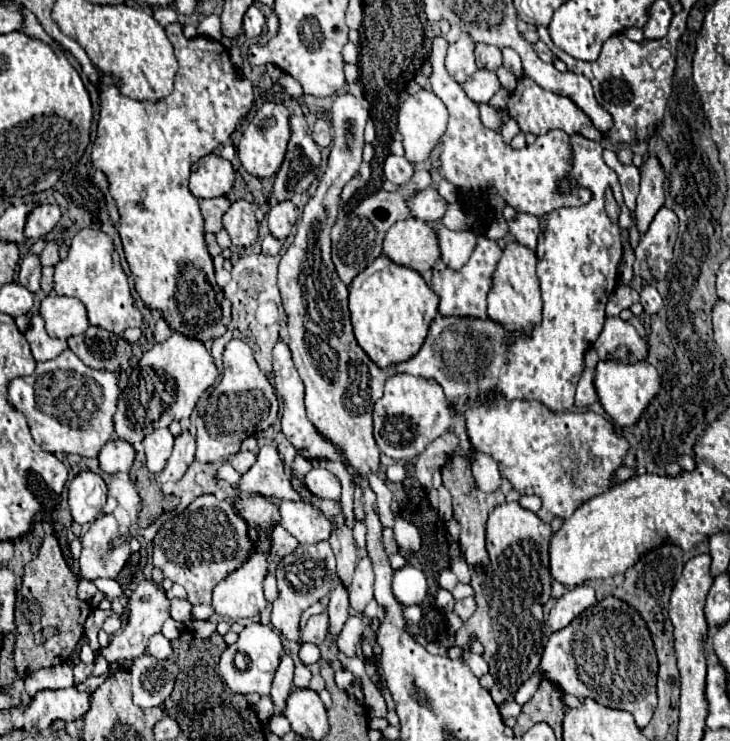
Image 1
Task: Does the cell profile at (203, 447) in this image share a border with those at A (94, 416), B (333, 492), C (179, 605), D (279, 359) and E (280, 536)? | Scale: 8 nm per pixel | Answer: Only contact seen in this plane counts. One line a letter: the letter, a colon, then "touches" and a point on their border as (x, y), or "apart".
A: apart
B: apart
C: apart
D: touches (277, 397)
E: apart

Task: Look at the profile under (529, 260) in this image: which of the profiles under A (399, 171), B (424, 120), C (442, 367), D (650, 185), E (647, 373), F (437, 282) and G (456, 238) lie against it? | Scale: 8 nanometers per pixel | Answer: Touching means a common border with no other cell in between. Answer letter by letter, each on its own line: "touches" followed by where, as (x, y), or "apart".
A: apart
B: apart
C: touches (541, 305)
D: apart
E: apart
F: touches (491, 284)
G: apart

